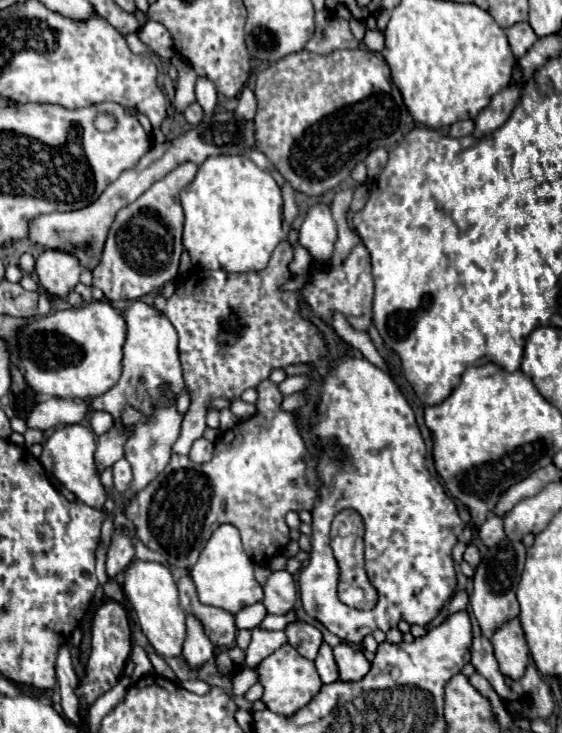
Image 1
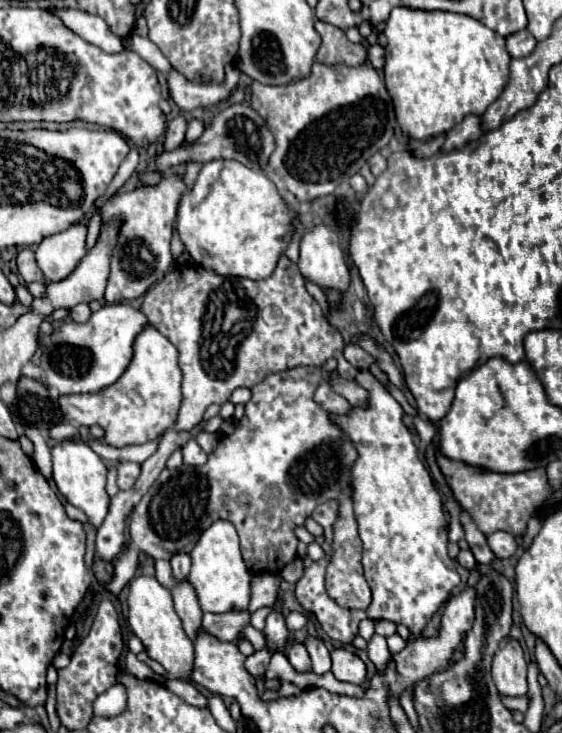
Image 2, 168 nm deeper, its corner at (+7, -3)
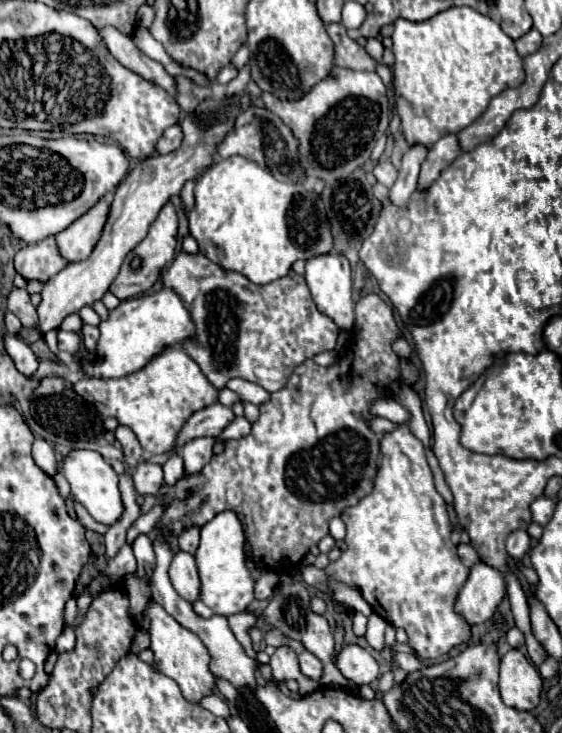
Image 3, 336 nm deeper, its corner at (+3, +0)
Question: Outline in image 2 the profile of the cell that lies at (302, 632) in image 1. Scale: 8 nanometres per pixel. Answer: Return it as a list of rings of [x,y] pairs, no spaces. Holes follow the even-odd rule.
[[[295,642],[287,648],[287,658],[297,672],[311,672],[311,658],[301,642]]]

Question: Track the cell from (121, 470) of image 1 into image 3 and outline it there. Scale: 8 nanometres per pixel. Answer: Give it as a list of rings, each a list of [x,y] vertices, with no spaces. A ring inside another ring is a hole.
[[[139,461],[137,471],[133,475],[133,483],[135,483],[135,489],[141,495],[147,495],[147,493],[157,495],[159,487],[163,485],[161,465],[155,465],[155,463],[149,463],[149,461]]]

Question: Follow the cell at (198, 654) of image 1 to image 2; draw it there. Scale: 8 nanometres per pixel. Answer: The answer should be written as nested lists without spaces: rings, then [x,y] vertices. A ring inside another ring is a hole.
[[[157,560],[155,562],[155,578],[171,592],[173,602],[175,602],[175,612],[183,622],[183,628],[191,640],[197,638],[197,632],[201,628],[201,608],[197,602],[197,592],[191,586],[189,580],[177,580],[171,572],[169,560]]]

